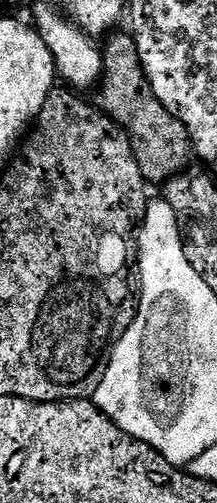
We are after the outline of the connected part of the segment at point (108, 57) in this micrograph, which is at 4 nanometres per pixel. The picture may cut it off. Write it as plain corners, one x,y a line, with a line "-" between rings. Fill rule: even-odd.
110,34
103,43
101,60
105,71
99,84
99,106
129,136
135,161
139,161
146,184
164,185
188,168
185,166
189,158
192,160
195,155
193,138
187,133
183,121
179,121
179,117
172,115
161,104
159,97
155,97
155,89
151,89
151,81
147,81
147,73
139,61
139,49
132,34
117,34

